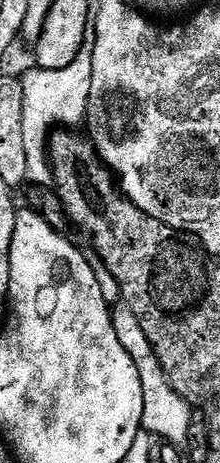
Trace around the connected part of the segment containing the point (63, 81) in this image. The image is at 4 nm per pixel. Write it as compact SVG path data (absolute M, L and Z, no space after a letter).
M84 45L78 58L67 68L49 70L37 66L32 69L21 78L24 86L23 140L27 151L27 182L51 186L55 179L48 153L49 137L56 128L71 128L67 126L81 123L87 112L89 98L92 99L95 90L92 47Z

